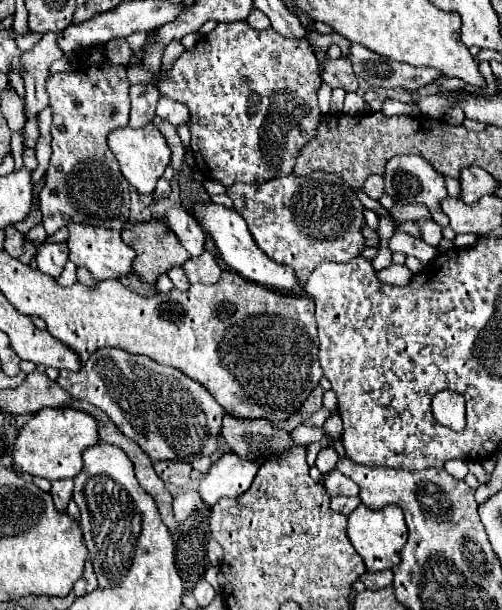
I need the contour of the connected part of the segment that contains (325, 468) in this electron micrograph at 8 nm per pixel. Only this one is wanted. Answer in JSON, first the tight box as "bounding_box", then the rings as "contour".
{"bounding_box":[316,446,338,474],"contour":[[[328,446],[328,448],[320,450],[320,454],[316,458],[316,468],[322,474],[326,474],[326,472],[332,472],[336,468],[336,462],[338,462],[338,454],[336,454],[336,450],[332,446]]]}

